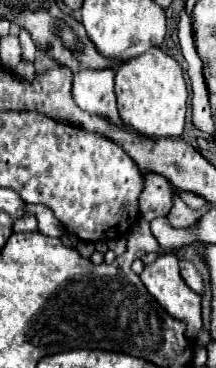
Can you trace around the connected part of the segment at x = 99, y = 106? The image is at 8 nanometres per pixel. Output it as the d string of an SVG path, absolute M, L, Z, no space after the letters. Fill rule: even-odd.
M81 70L73 76L73 98L75 104L97 116L105 116L121 126L114 92L115 70Z

